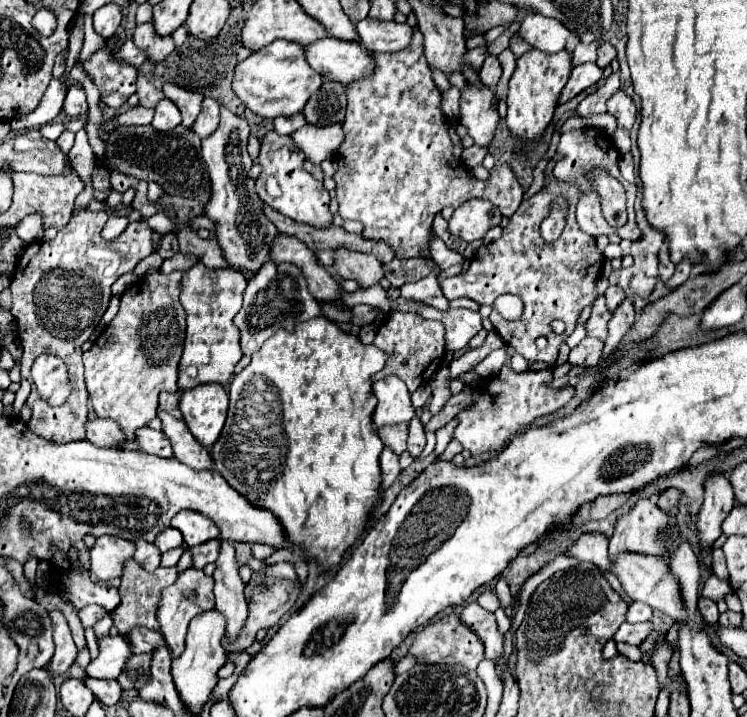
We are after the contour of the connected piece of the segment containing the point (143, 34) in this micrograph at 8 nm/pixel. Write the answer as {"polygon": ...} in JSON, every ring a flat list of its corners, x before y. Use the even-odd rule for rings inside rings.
{"polygon":[[151,22,141,24,141,26,135,28,133,42,135,42,135,46,137,46,139,50,143,50,143,52,147,54,147,58,149,58,151,62,161,62,161,60,165,60,169,54,173,54,173,50,175,50,173,38,171,38,171,36,167,36,167,38,157,36]]}

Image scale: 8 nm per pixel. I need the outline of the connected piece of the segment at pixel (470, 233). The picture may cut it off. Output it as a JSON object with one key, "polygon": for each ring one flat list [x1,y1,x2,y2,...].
{"polygon":[[469,200,455,210,449,220,449,232,465,242,481,240,485,234,501,224,501,212,491,202]]}

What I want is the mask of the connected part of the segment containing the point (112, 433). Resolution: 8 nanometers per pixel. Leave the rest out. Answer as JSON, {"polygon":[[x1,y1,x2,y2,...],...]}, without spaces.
{"polygon":[[89,418,89,422,85,422,85,436,93,444,107,448,119,446,125,440,119,426,107,418]]}

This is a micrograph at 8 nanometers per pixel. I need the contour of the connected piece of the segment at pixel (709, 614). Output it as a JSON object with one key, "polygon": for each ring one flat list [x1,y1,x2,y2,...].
{"polygon":[[701,596,699,598,699,610,701,610,707,624,715,624,719,620,719,610,717,610,717,604,713,600]]}

